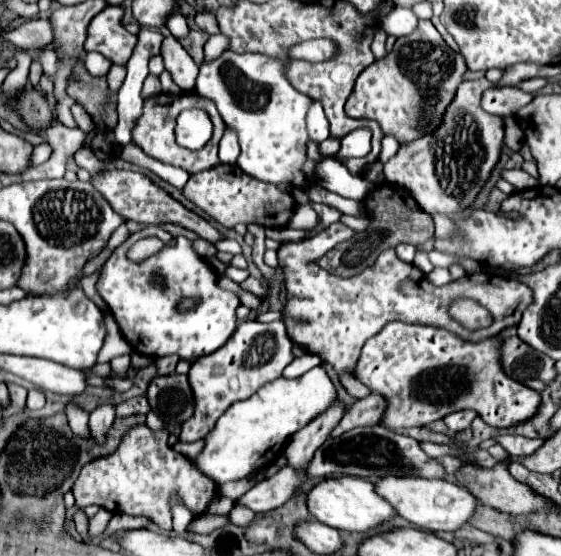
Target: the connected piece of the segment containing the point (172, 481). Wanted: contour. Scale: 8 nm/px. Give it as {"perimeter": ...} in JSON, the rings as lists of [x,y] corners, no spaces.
{"perimeter":[[[137,425],[122,438],[121,445],[111,455],[89,461],[75,485],[73,495],[77,499],[77,507],[99,505],[109,509],[111,513],[127,513],[127,515],[143,515],[151,519],[165,531],[171,531],[171,497],[177,495],[183,505],[195,515],[203,515],[209,503],[219,495],[217,483],[203,475],[191,459],[177,453],[167,443],[169,431],[163,428],[152,431],[147,425]]]}

